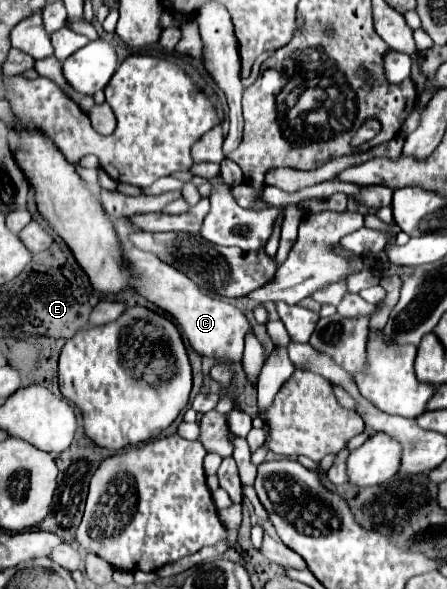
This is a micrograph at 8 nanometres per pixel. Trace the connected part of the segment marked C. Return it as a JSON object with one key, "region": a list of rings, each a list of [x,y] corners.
{"region":[[[118,218],[116,232],[122,242],[124,258],[138,272],[138,280],[136,280],[138,294],[150,300],[152,304],[156,304],[158,308],[162,308],[164,312],[168,312],[176,320],[176,326],[180,328],[180,332],[188,338],[190,346],[200,356],[240,362],[242,352],[244,352],[244,336],[252,332],[248,318],[228,298],[213,291],[208,292],[208,290],[198,288],[190,278],[186,278],[186,274],[182,274],[180,270],[174,270],[174,266],[162,262],[156,254],[142,252],[136,246],[132,246],[128,240],[132,226],[126,218]]]}

